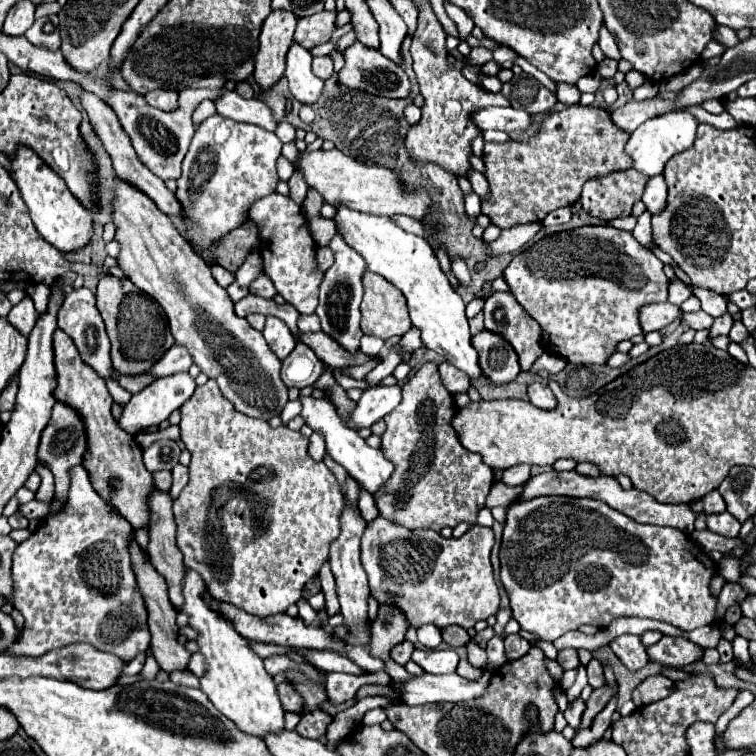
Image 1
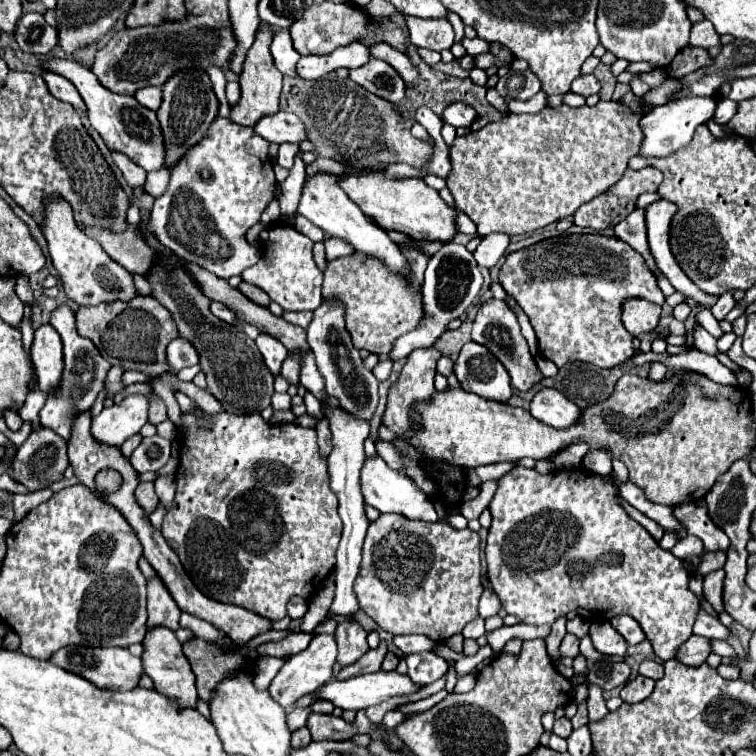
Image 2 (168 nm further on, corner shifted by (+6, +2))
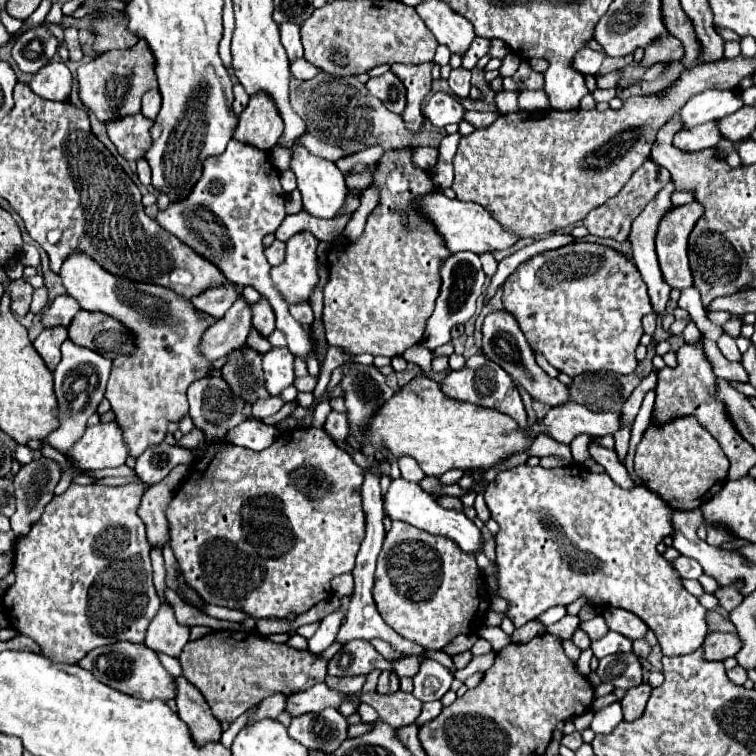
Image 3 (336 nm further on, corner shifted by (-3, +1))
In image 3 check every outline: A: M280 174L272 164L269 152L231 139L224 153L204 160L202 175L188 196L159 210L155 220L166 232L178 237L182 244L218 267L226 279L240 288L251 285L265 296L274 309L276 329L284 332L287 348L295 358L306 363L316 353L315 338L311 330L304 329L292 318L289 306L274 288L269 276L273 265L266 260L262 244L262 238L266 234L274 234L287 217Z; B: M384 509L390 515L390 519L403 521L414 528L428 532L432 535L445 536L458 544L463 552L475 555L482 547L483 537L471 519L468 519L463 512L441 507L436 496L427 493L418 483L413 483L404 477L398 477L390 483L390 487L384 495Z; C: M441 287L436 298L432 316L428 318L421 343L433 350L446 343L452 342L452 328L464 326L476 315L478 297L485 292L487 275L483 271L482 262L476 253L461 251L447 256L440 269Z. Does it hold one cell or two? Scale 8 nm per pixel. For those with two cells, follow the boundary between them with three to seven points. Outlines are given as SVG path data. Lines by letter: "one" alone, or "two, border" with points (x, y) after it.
A: one
B: one
C: one

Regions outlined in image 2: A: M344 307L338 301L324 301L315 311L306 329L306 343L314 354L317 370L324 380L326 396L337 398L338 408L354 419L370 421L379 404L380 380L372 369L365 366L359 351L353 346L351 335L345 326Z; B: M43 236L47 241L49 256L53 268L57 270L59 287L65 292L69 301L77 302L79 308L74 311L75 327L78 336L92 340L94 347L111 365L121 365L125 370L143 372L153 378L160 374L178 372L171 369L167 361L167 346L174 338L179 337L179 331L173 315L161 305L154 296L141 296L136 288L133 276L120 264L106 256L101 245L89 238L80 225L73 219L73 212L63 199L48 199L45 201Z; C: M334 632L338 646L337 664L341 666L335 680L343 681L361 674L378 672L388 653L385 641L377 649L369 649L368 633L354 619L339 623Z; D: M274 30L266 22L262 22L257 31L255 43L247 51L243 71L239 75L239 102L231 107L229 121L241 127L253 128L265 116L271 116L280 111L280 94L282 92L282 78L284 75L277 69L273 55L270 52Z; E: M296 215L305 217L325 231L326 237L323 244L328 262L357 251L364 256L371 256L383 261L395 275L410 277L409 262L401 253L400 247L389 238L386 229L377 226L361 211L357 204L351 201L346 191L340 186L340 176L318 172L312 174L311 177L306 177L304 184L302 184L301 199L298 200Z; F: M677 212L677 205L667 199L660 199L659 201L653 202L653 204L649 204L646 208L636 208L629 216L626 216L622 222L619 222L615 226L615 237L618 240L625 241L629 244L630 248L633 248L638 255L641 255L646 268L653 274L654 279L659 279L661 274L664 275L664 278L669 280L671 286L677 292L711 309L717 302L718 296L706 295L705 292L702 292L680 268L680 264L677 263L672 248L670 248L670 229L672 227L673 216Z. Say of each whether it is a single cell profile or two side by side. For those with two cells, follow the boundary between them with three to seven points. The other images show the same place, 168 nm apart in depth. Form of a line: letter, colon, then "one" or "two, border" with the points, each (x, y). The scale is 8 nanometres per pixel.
A: one
B: two, border (138, 295), (127, 301), (116, 300), (80, 307)
C: two, border (370, 649), (355, 662), (342, 667)
D: one
E: two, border (326, 237), (341, 237), (355, 251)
F: two, border (646, 208), (645, 226), (648, 248), (656, 267), (661, 273)

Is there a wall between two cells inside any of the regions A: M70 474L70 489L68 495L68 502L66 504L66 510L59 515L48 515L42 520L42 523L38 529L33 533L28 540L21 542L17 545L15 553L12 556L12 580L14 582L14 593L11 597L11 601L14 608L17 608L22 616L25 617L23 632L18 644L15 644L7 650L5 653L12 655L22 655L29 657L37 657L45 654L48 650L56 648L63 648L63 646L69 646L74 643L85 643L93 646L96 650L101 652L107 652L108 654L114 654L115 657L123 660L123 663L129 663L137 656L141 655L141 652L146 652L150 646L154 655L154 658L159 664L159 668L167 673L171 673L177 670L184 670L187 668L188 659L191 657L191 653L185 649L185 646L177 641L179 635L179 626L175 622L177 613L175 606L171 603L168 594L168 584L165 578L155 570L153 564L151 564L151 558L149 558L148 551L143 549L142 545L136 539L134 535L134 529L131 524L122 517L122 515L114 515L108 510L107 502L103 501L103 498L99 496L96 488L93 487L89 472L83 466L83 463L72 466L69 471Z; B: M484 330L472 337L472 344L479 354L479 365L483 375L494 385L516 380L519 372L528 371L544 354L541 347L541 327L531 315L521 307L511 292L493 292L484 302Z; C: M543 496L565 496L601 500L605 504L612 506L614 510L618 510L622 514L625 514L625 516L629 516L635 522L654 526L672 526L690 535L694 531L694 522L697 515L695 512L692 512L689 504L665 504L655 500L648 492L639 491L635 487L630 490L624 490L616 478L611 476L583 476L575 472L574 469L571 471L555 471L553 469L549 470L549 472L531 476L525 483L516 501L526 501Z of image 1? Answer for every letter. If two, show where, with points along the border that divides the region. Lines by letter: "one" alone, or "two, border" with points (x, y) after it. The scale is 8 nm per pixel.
A: two, border (133, 534), (127, 542), (127, 552), (147, 612), (150, 645)
B: two, border (485, 329), (496, 331), (510, 344), (518, 357), (518, 363), (522, 370)
C: one

